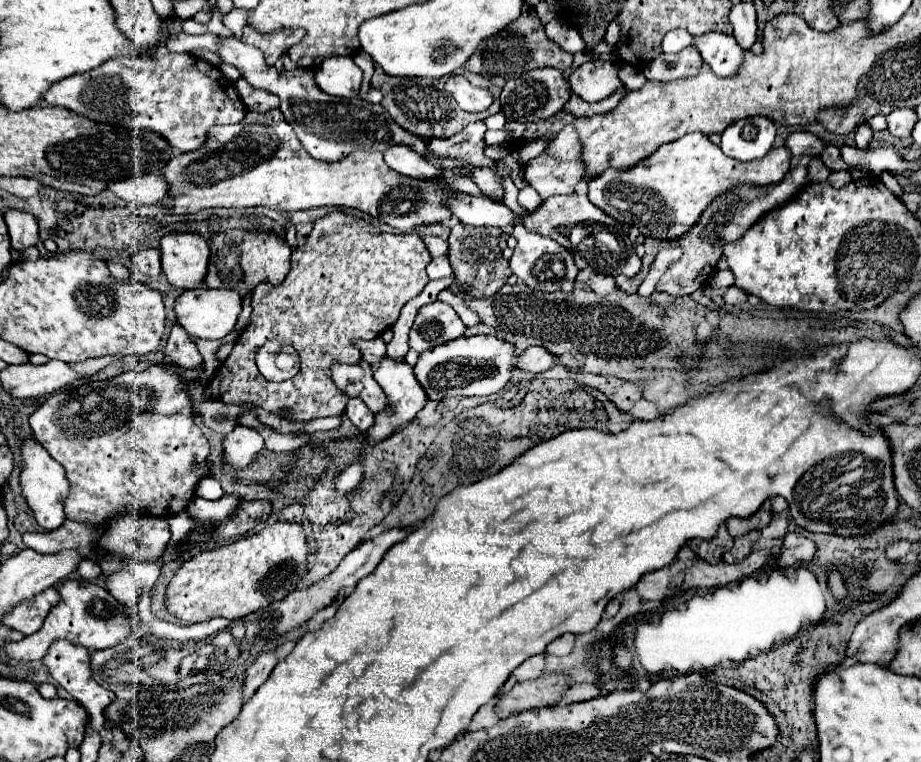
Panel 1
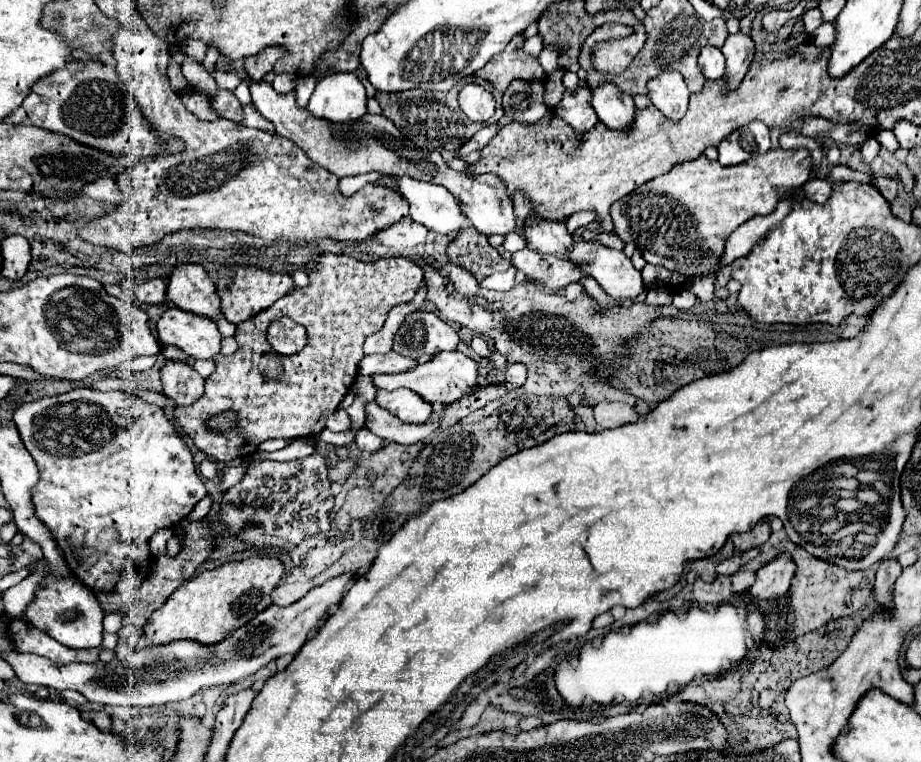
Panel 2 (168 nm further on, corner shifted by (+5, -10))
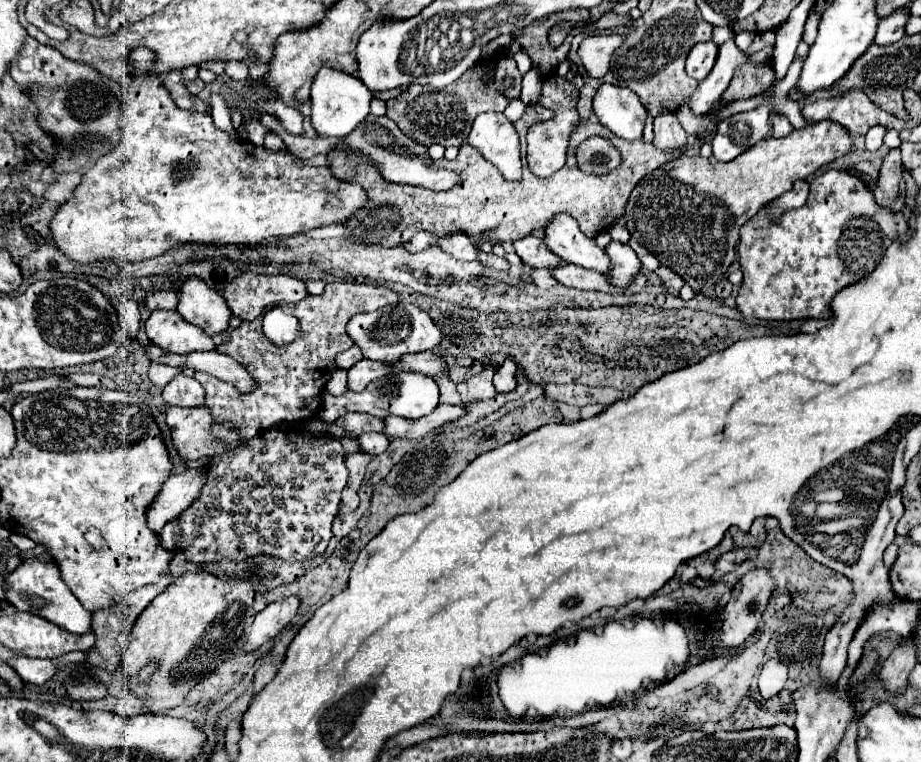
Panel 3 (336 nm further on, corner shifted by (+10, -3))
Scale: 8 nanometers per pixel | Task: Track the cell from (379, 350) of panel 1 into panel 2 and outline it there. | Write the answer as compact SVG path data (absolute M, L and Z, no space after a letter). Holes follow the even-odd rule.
M387 353L387 355L367 355L359 363L359 373L361 375L371 375L371 373L403 373L409 371L417 365L415 359L403 357L399 353Z

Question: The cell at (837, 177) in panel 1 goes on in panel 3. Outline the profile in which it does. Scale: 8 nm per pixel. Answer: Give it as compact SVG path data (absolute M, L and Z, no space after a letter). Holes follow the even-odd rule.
M798 180L794 182L794 188L786 194L782 194L780 198L776 198L774 202L770 202L770 212L772 216L778 216L786 210L792 210L792 208L800 208L806 204L806 198L810 194L810 184L806 180Z

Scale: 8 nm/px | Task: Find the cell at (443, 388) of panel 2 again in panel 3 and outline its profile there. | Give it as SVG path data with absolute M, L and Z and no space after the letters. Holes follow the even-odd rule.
M364 358L348 370L348 388L354 392L362 392L370 382L374 382L386 374L394 374L394 372L400 372L400 370L396 370L394 366L388 366L384 362Z

